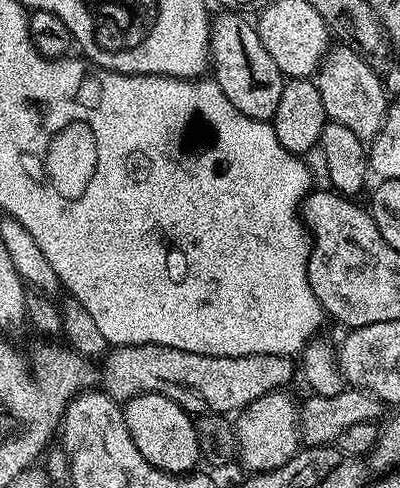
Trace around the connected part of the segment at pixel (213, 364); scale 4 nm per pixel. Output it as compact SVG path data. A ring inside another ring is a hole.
M122 344L114 347L100 361L100 387L110 398L118 402L135 398L141 392L154 392L171 398L171 402L175 402L184 412L190 414L237 414L267 393L284 389L285 383L293 376L293 362L287 356L204 356L191 354L191 350L175 350L171 346L158 344Z

